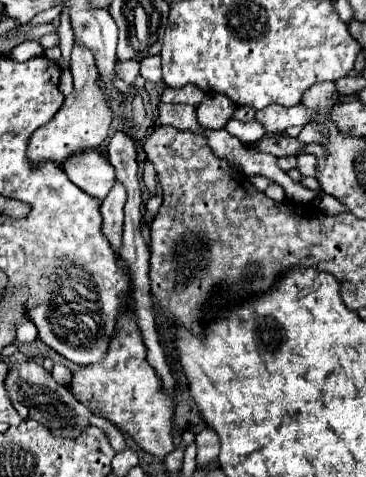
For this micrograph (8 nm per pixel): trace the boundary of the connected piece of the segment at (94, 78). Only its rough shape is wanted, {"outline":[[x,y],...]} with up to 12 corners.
{"outline":[[73,46],[75,90],[33,132],[29,158],[61,164],[109,132],[109,96],[89,50]]}

